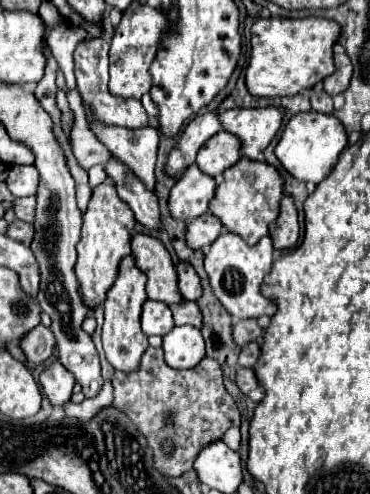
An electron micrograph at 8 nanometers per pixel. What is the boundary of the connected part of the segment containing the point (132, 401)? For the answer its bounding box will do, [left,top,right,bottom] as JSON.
[112,347,240,477]

